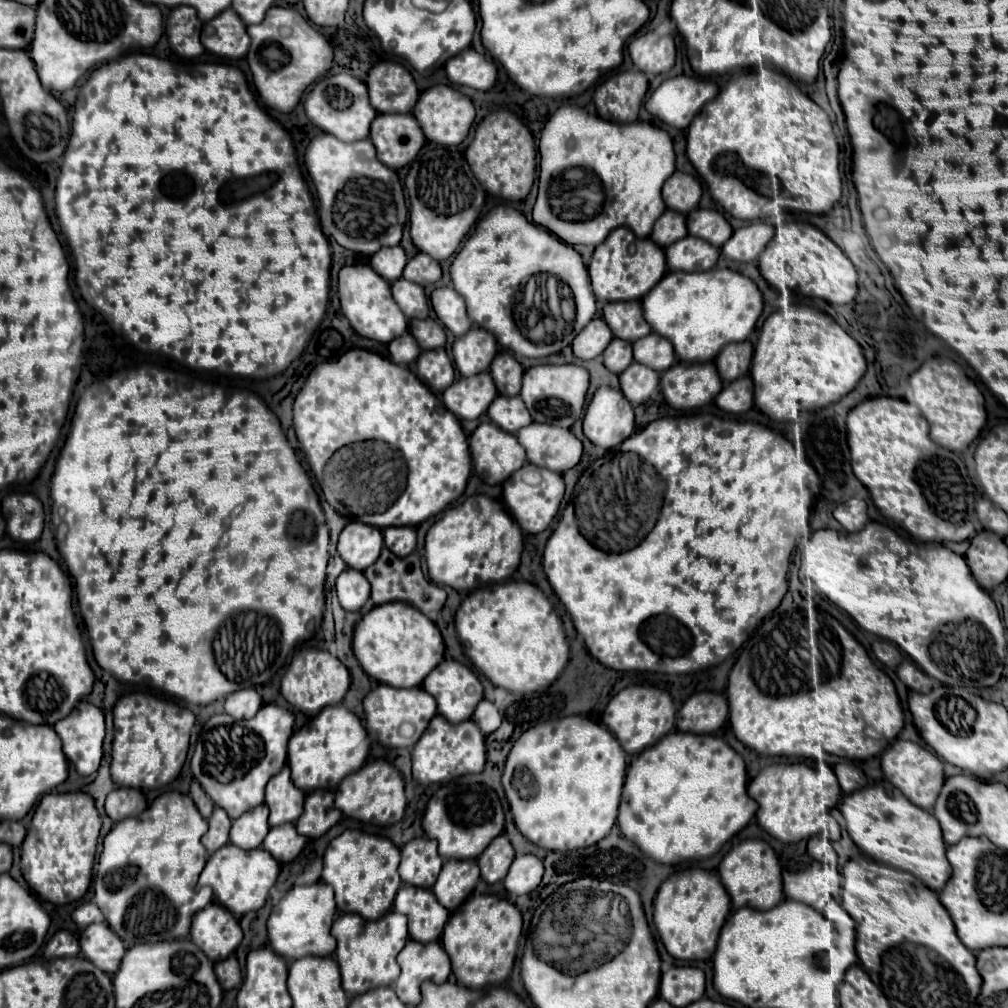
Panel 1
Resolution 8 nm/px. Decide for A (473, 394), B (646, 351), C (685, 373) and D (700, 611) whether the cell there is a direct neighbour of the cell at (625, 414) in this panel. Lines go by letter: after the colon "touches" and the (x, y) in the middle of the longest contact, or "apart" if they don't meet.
A: apart
B: apart
C: apart
D: touches (621, 443)

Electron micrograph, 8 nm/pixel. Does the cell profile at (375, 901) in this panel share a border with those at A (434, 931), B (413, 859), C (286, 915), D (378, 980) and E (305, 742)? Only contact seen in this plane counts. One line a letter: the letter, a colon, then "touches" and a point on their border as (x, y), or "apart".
A: touches (395, 896)
B: touches (398, 866)
C: touches (333, 893)
D: touches (379, 917)
E: apart

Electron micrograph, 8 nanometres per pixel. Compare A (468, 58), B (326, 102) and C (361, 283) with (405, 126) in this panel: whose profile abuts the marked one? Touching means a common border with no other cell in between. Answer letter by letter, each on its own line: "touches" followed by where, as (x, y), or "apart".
A: apart
B: touches (370, 126)
C: apart

